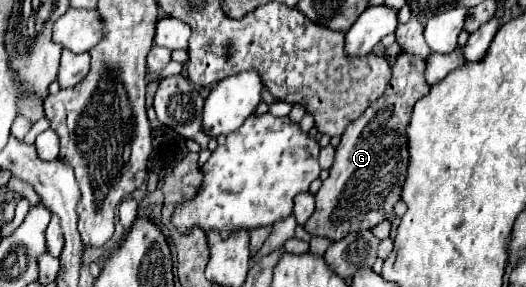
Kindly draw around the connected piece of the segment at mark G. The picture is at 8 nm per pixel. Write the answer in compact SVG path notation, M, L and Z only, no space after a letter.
M402 52L392 66L392 80L384 96L368 106L356 122L348 124L336 148L330 176L316 194L316 212L306 224L306 230L312 236L342 240L352 232L372 230L392 214L400 200L400 188L404 186L408 170L408 120L412 118L416 100L430 90L424 80L424 68L426 58L416 60L412 54Z

